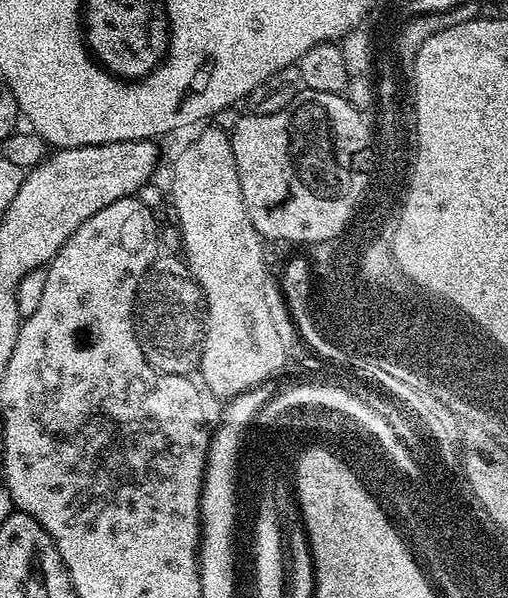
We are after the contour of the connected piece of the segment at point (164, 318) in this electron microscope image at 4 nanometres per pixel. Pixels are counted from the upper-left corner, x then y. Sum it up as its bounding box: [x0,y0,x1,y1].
[134,257,206,375]

